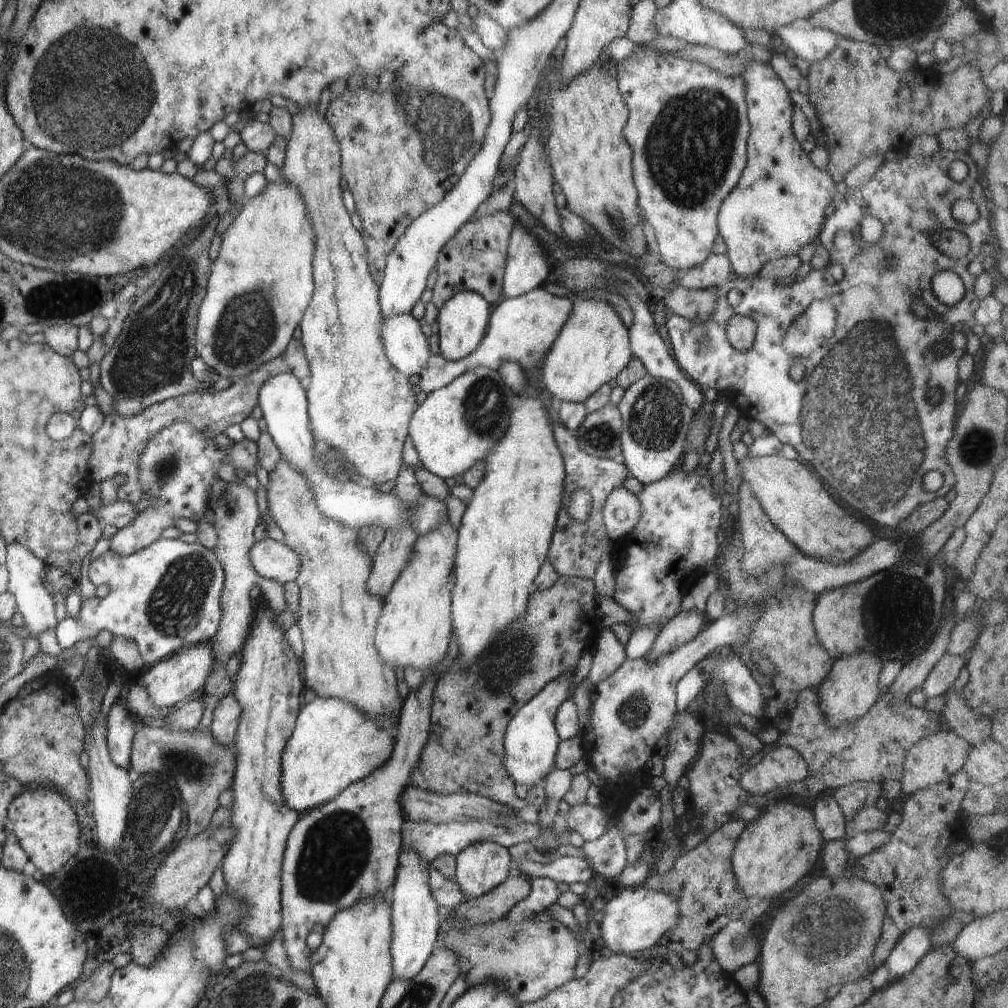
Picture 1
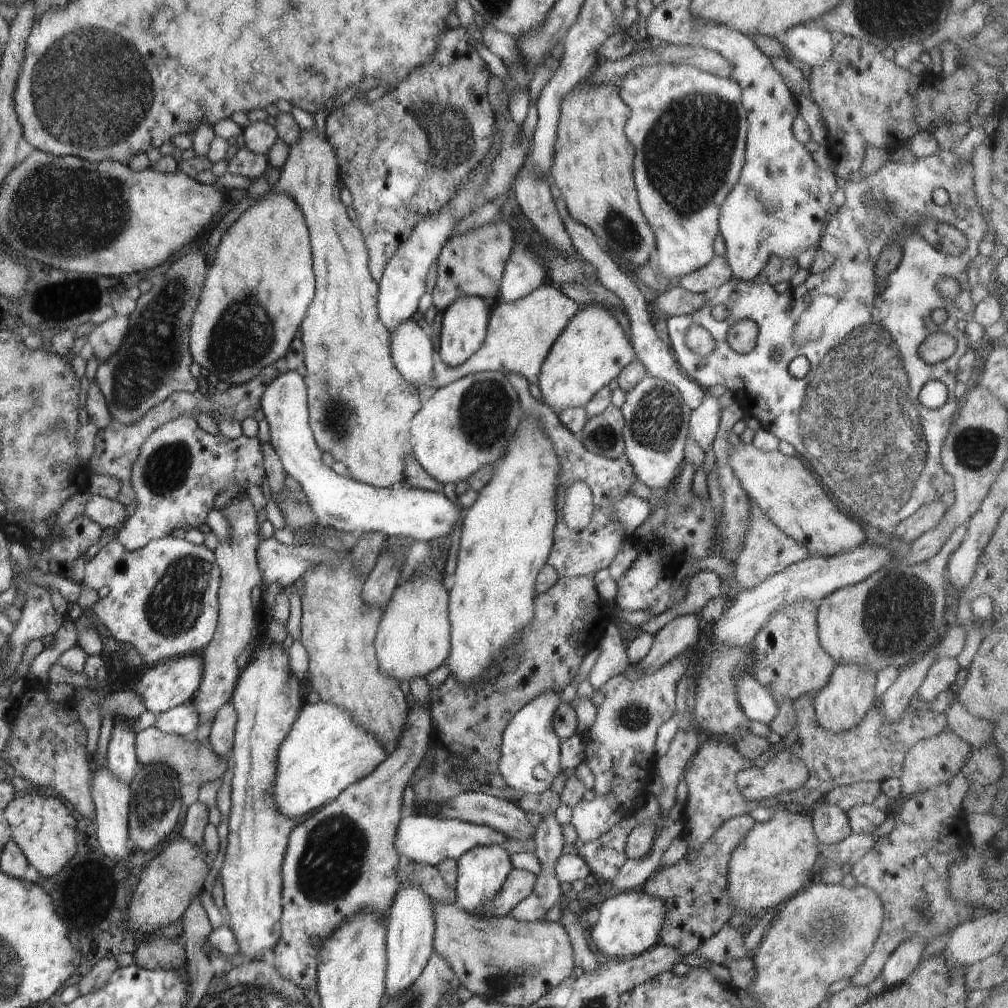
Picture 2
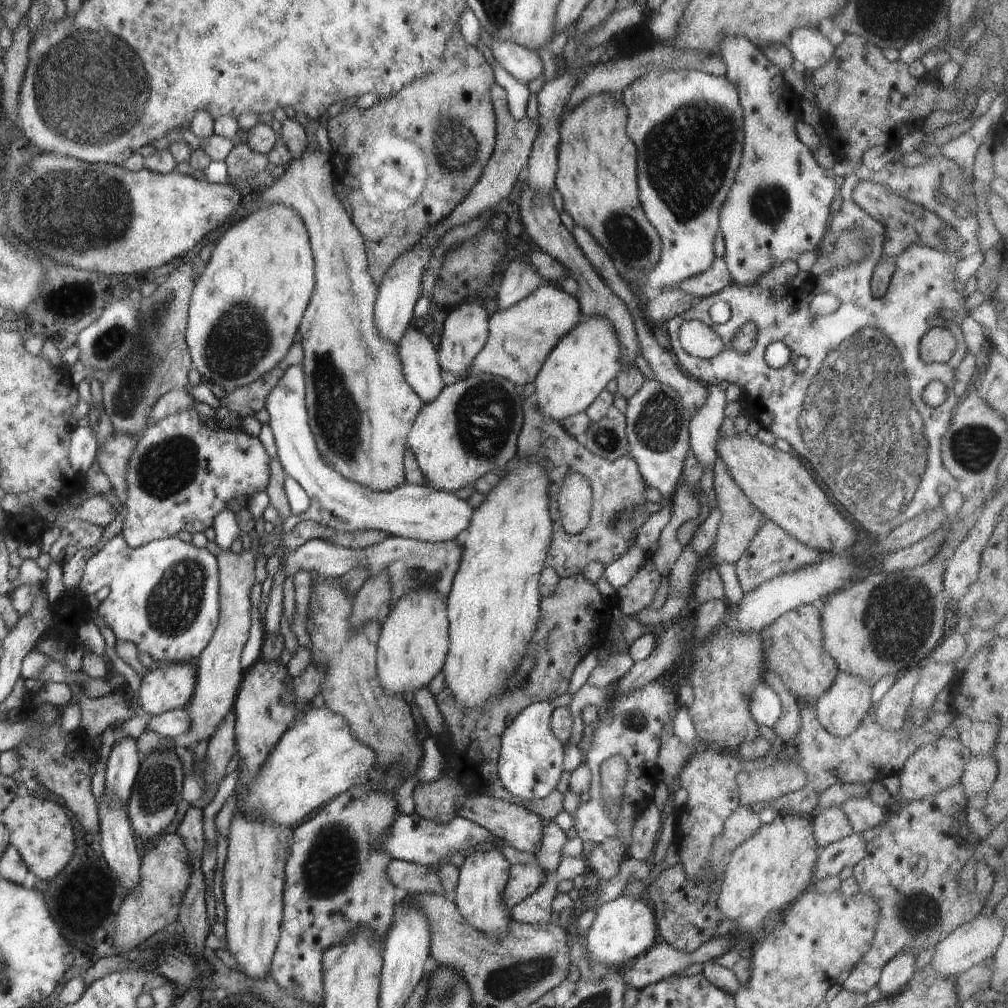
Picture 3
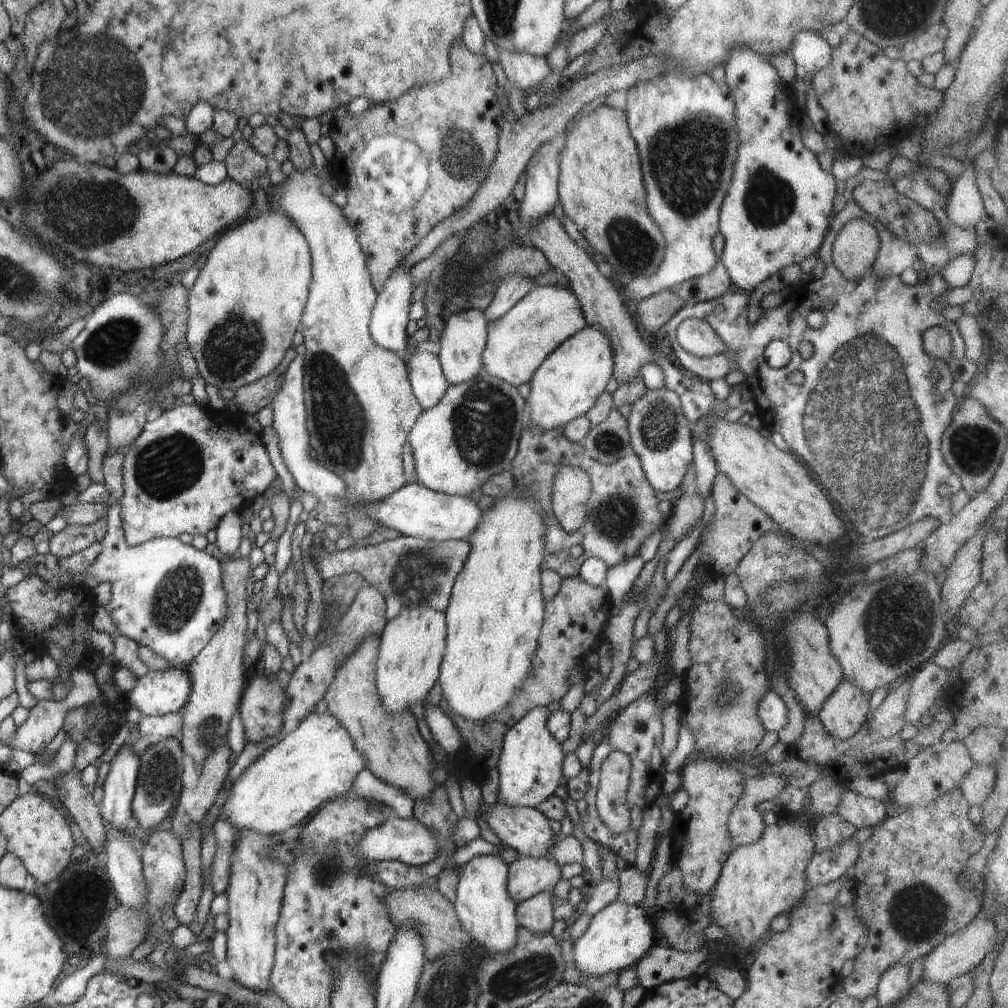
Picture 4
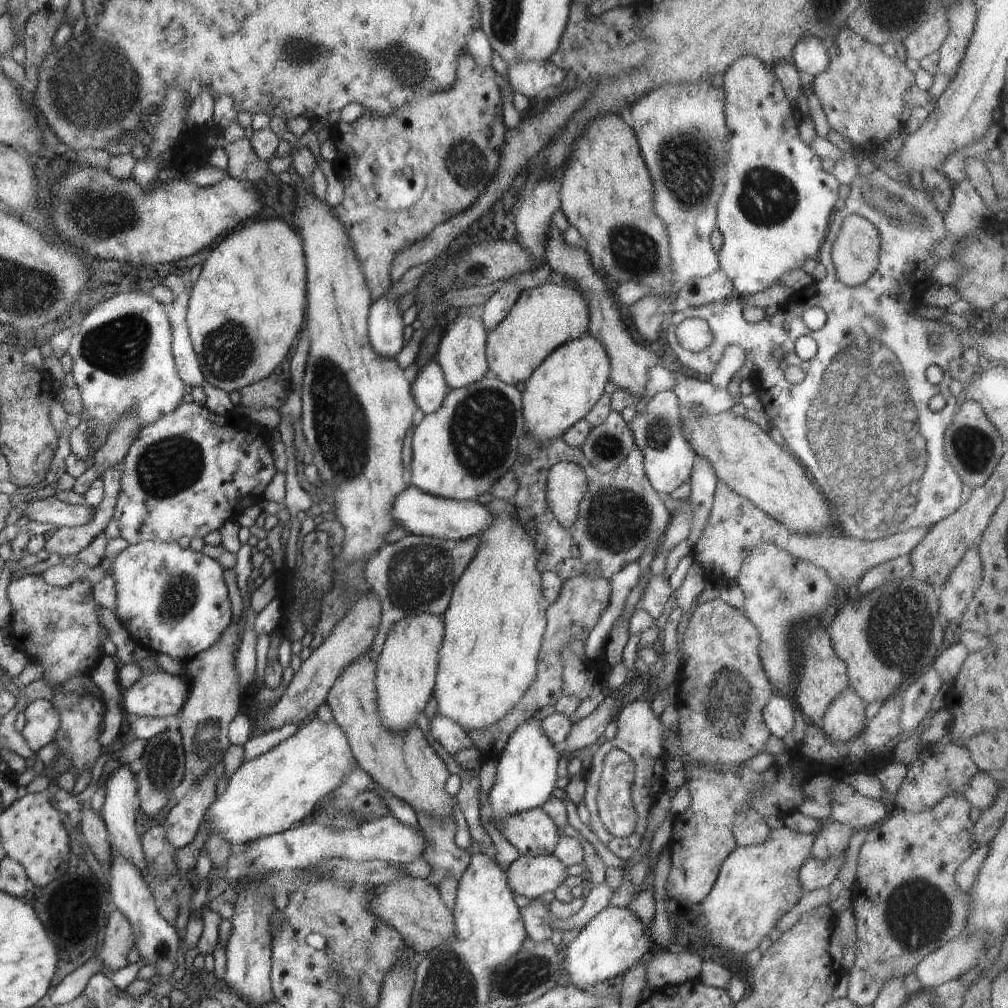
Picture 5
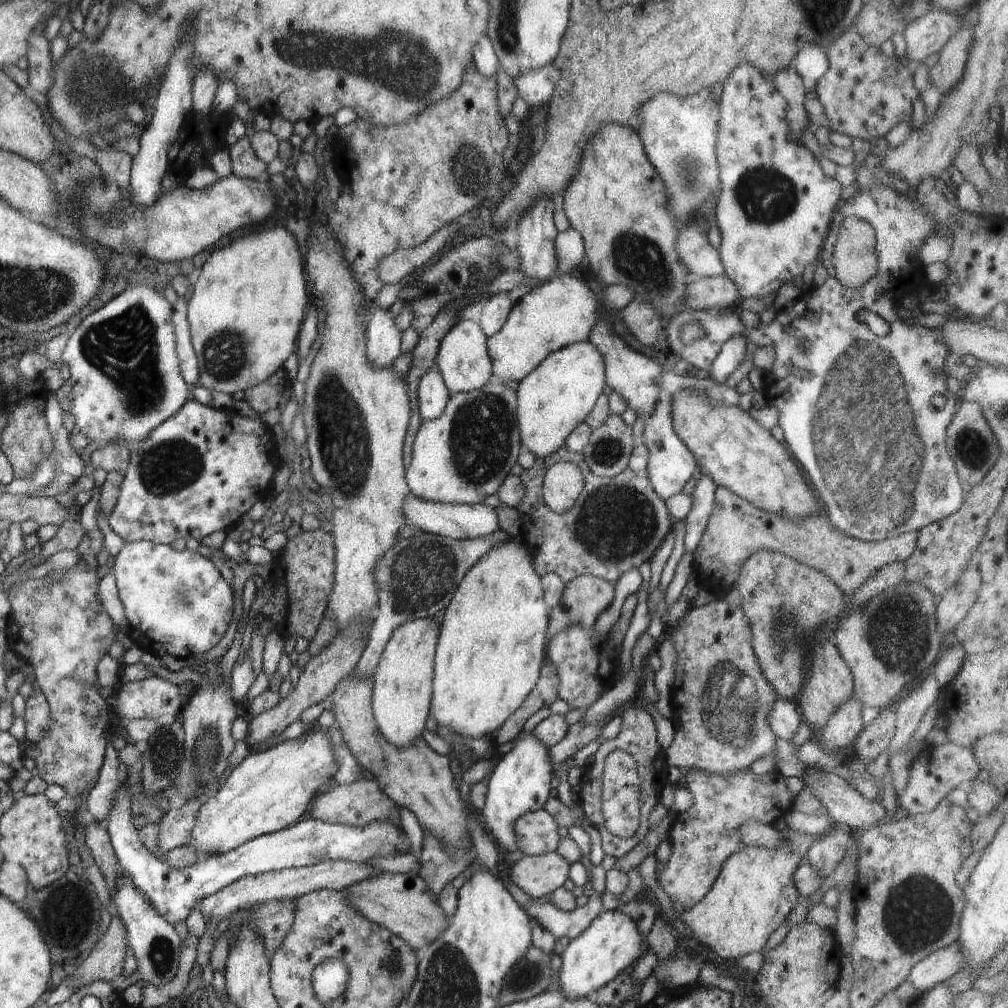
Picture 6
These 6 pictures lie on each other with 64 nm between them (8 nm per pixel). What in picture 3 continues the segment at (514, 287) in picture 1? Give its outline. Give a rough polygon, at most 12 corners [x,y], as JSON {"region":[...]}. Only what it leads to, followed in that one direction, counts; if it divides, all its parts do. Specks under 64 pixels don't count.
{"region":[[520,257],[509,262],[491,311],[508,309],[541,286]]}

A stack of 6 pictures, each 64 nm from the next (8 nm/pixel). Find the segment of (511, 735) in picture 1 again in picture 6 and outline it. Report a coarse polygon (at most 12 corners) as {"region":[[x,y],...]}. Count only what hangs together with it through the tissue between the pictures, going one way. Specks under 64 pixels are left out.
{"region":[[520,732],[495,764],[480,815],[500,852],[523,855],[514,824],[543,808],[549,747]]}

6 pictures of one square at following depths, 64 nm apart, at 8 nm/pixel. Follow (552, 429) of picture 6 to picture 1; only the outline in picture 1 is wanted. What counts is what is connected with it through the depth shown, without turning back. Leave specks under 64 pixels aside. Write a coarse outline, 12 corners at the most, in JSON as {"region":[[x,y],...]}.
{"region":[[572,294],[543,359],[549,399],[584,403],[633,358],[612,306]]}

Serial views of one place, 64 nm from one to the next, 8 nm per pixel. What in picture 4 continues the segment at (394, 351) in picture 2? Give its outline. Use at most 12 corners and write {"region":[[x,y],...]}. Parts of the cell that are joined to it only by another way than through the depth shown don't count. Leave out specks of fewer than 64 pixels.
{"region":[[414,351],[405,362],[422,410],[434,408],[449,384],[438,356]]}

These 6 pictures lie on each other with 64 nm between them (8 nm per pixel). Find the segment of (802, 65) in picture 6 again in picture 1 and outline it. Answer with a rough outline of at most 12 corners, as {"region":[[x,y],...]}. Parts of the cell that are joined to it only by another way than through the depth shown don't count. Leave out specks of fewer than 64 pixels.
{"region":[[799,19],[782,27],[780,45],[812,64],[834,51],[838,34]]}

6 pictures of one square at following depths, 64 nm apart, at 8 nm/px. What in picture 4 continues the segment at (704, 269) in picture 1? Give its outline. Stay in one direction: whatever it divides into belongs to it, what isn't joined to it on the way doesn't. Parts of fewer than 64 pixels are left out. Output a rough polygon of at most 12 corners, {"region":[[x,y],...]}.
{"region":[[724,264],[687,280],[676,292],[686,305],[733,288]]}

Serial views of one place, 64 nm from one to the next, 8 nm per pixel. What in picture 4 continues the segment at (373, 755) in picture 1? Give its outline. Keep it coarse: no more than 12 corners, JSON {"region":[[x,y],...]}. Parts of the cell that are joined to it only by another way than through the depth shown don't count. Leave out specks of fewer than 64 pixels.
{"region":[[313,711],[232,784],[235,832],[283,835],[352,788],[366,756]]}

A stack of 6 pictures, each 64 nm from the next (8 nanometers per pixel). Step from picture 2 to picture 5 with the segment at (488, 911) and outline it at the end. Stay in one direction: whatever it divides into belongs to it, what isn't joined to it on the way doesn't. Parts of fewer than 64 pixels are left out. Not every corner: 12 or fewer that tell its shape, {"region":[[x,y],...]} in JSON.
{"region":[[520,855],[506,876],[529,900],[554,892],[567,866],[556,856]]}

